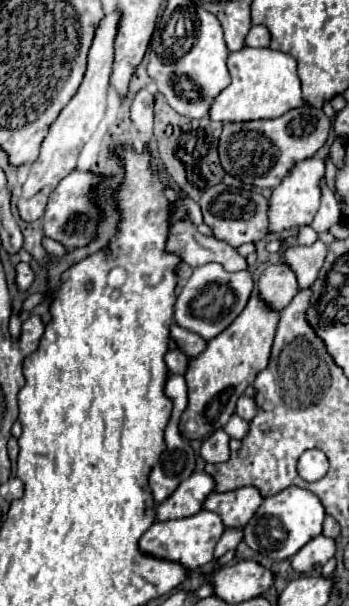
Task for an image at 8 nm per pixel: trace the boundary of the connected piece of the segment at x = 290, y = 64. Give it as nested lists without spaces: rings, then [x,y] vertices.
[[[242,48],[228,56],[232,84],[220,92],[210,108],[210,118],[220,122],[246,122],[260,118],[278,118],[290,108],[304,106],[296,60],[290,54],[272,48]]]

